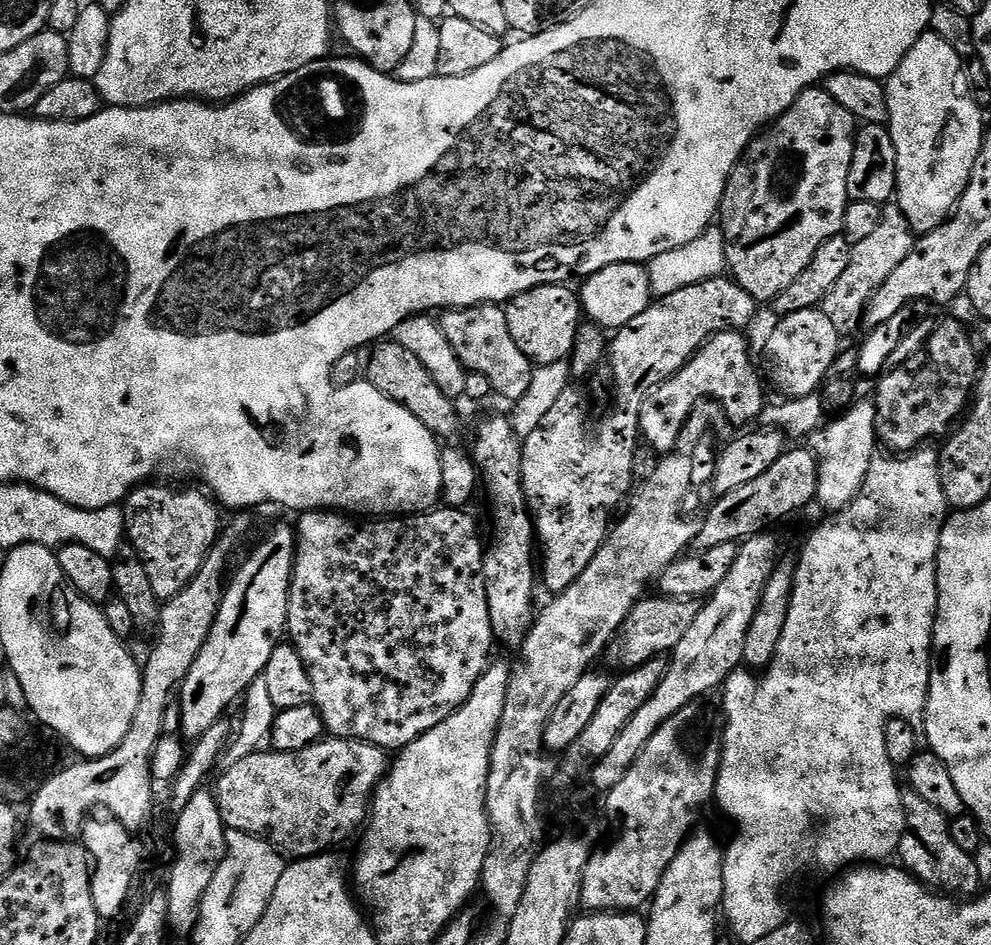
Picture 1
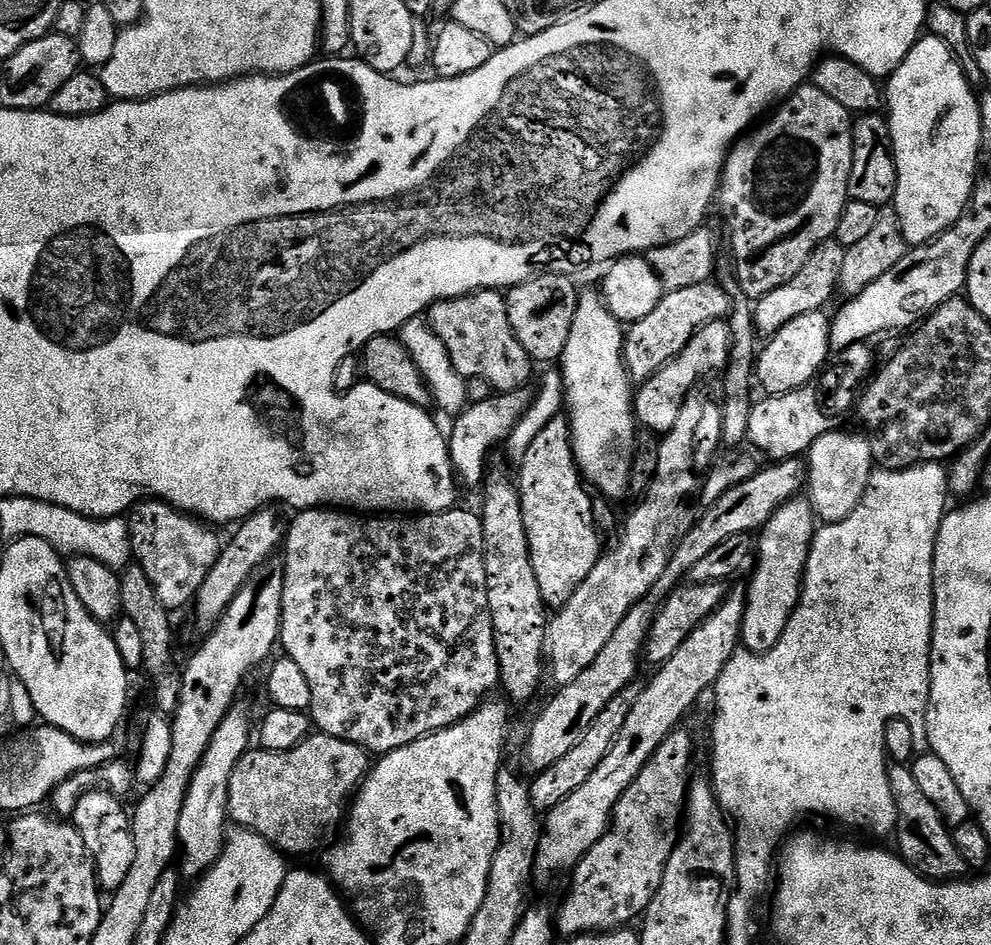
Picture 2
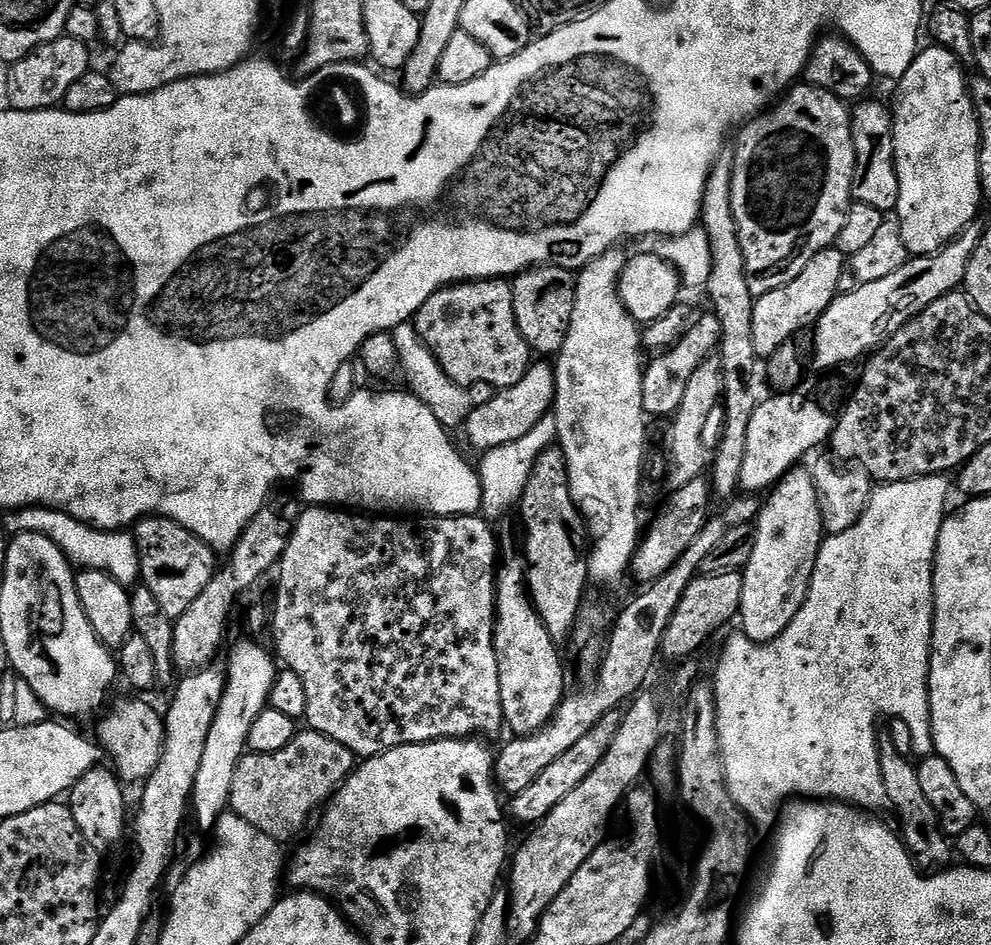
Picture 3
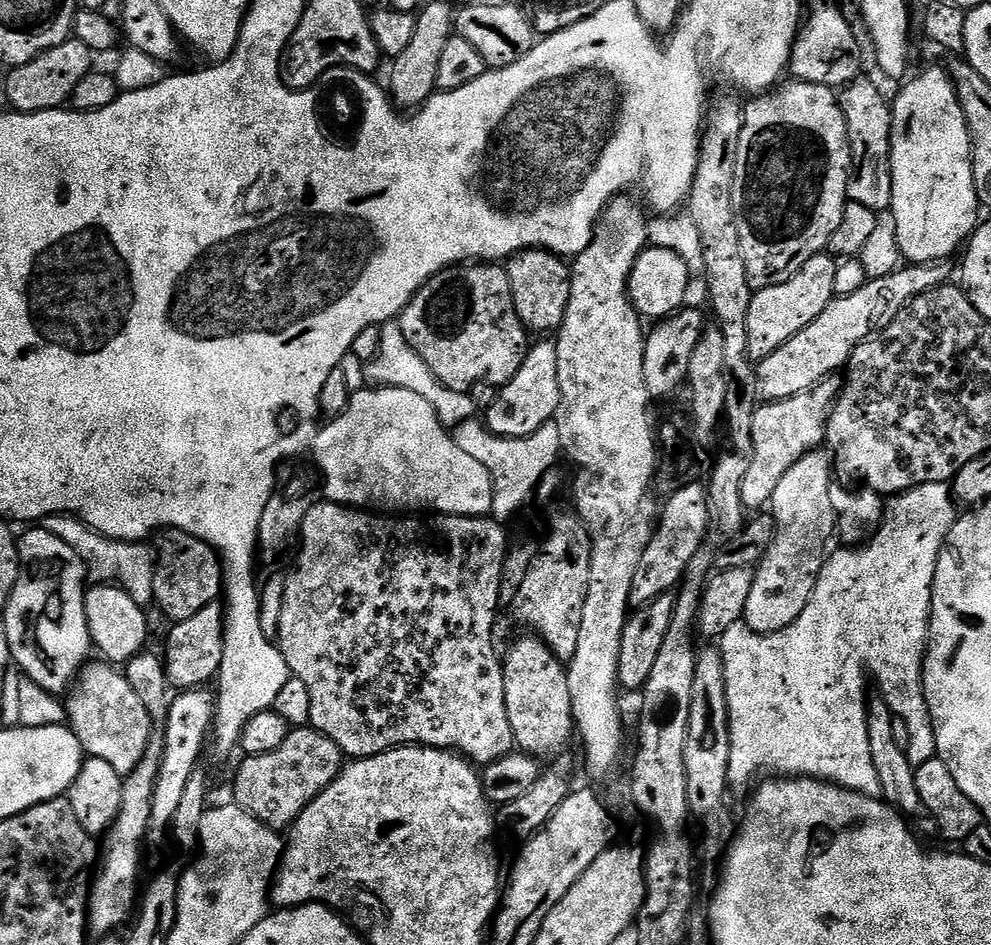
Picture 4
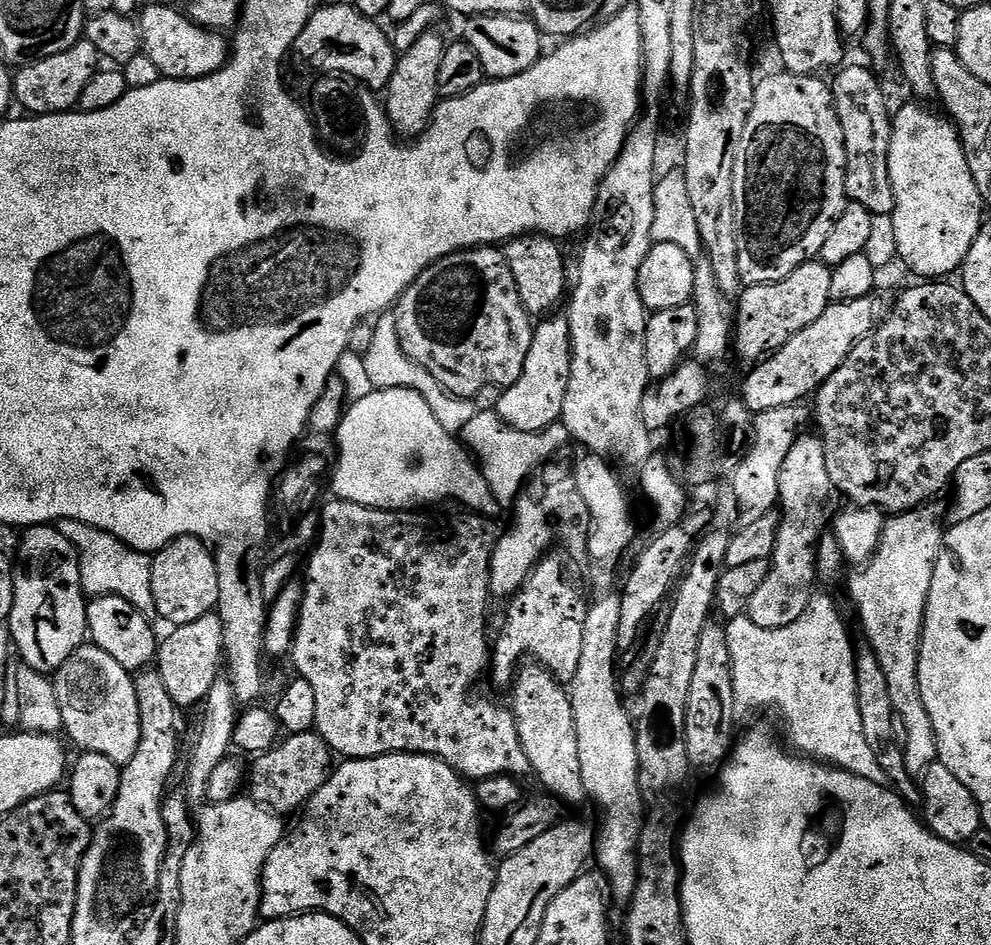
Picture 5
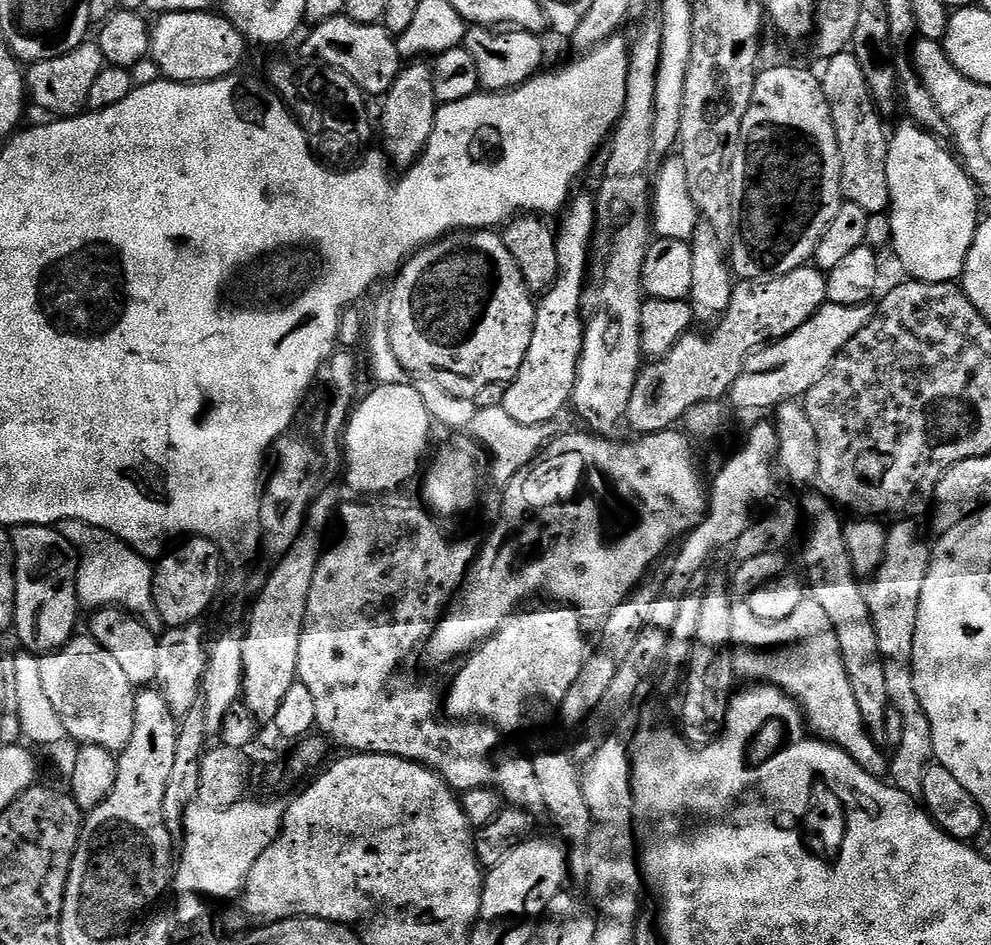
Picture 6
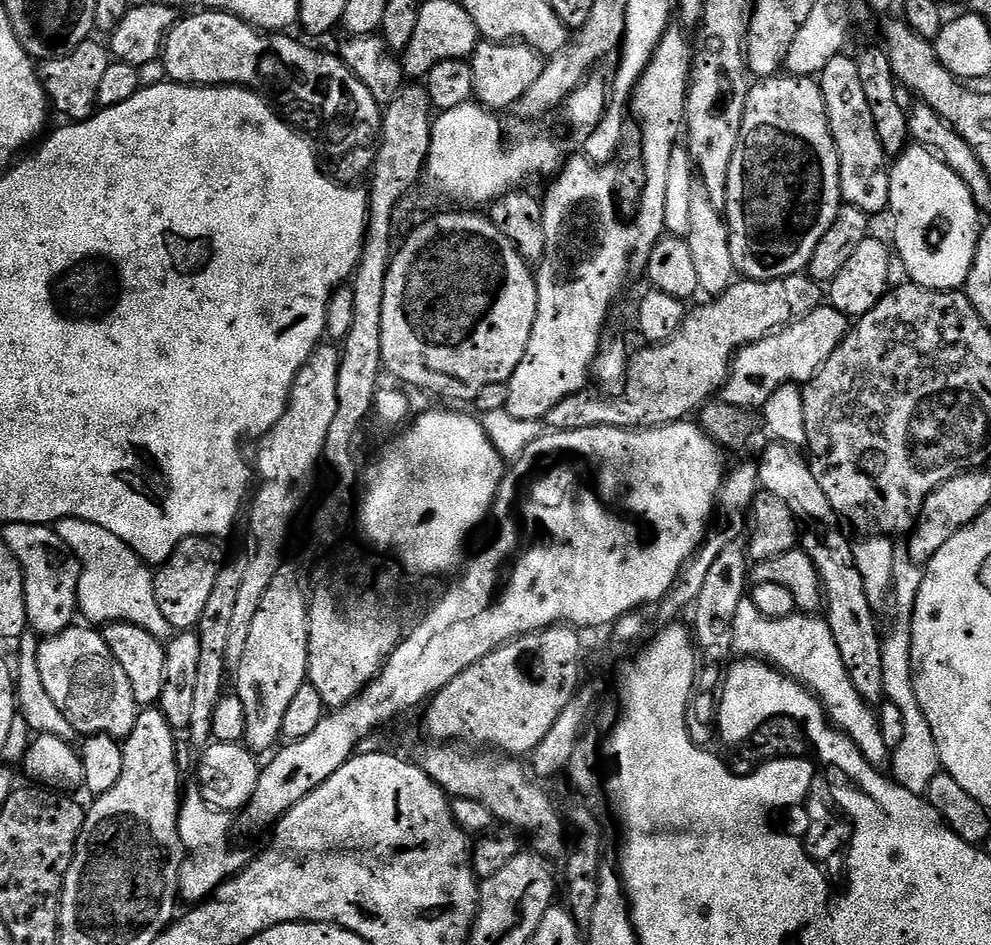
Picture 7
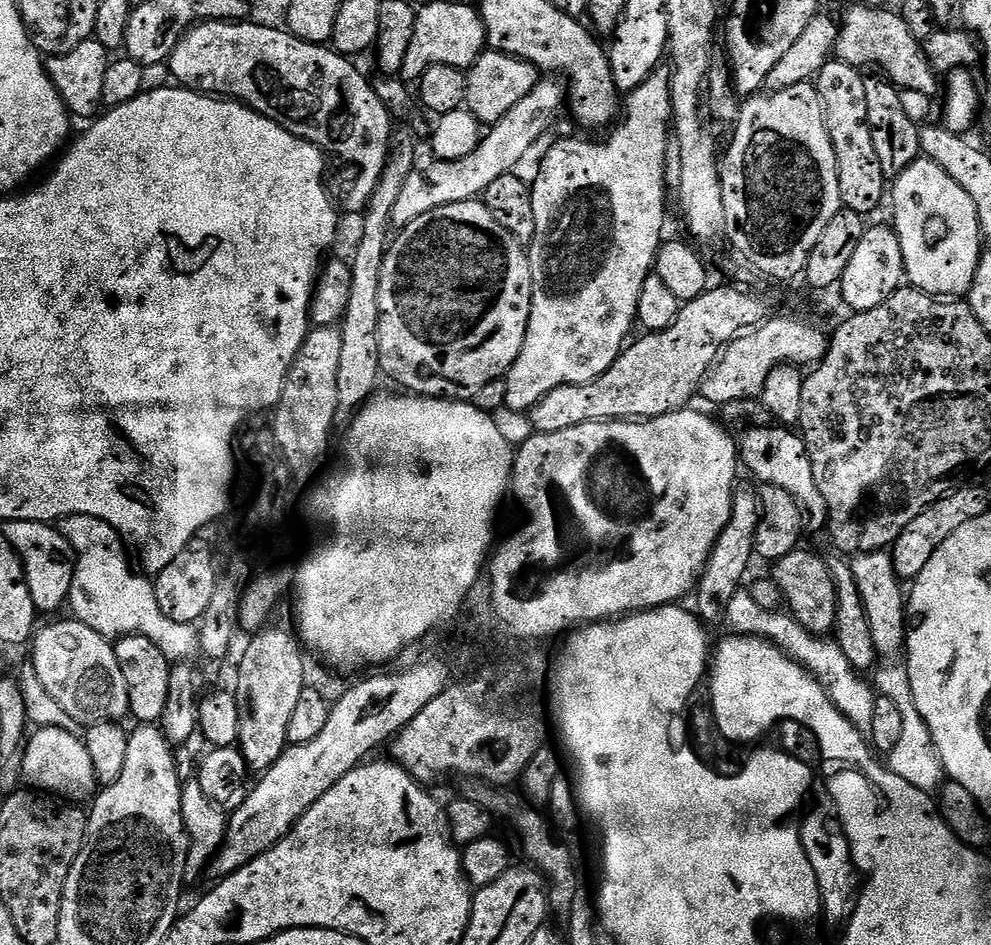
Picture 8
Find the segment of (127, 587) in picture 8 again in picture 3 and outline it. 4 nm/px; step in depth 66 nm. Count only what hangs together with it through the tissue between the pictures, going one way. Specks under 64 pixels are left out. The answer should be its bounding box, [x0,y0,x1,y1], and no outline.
[3,508,141,586]

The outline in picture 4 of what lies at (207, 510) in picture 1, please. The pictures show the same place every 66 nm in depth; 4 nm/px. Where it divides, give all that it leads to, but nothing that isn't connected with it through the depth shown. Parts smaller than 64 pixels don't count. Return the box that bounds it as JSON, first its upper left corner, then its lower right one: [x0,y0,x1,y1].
[152,530,222,622]

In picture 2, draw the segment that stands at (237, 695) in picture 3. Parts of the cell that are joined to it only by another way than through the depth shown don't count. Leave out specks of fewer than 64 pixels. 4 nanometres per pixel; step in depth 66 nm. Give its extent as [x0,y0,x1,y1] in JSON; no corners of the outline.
[178,706,254,878]

